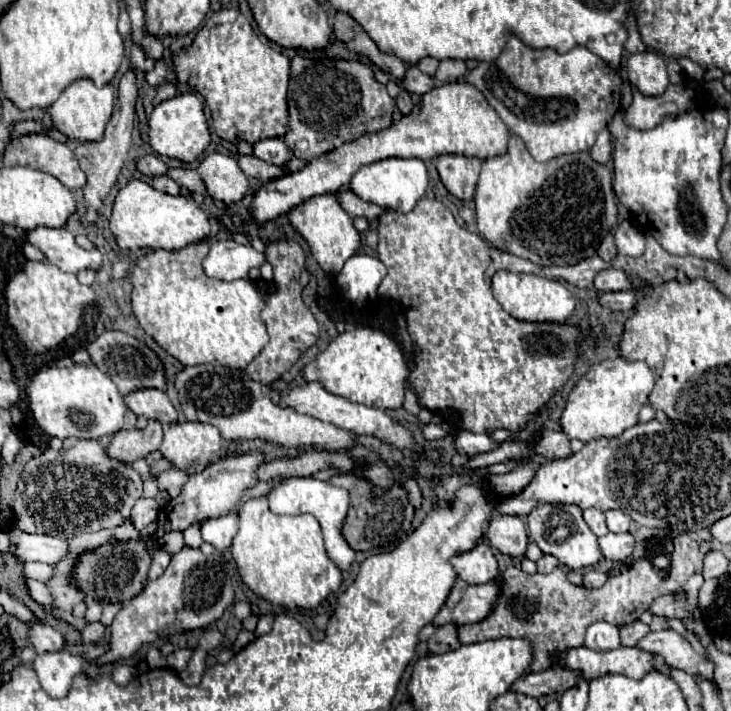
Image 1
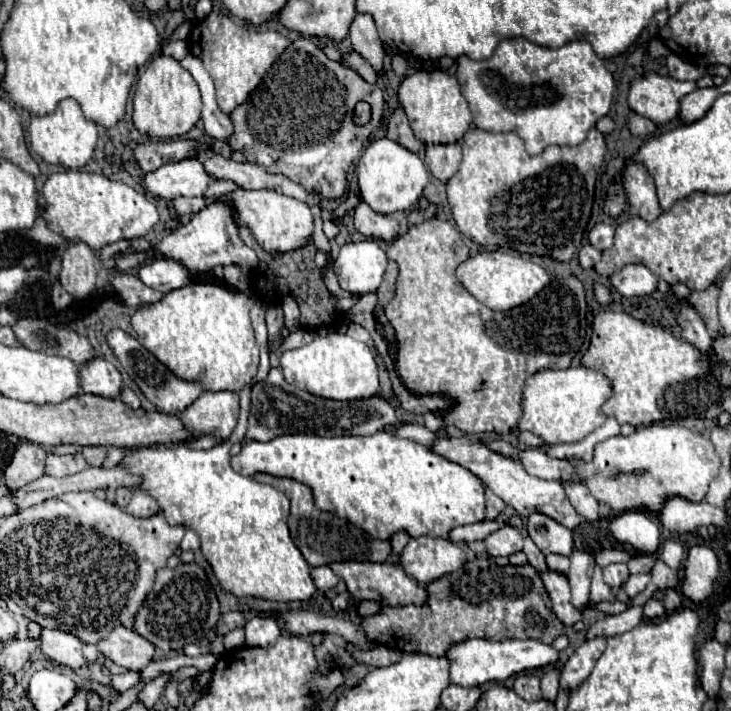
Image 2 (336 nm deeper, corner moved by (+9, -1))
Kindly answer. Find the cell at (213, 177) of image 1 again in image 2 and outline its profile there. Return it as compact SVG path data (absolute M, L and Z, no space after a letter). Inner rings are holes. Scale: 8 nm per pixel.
M199 160L171 162L145 176L147 190L165 200L177 196L203 196L209 188L211 174Z

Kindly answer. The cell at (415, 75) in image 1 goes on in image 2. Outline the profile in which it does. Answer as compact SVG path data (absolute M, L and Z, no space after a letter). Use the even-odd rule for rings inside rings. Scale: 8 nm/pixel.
M357 14L351 24L349 38L353 42L353 50L357 54L361 54L375 68L375 72L383 74L385 50L383 50L379 36L377 36L377 28L373 24L373 18L367 14Z

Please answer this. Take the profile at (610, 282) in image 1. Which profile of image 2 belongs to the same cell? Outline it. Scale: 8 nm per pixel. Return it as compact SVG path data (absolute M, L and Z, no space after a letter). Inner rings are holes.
M629 264L609 278L611 286L623 296L649 296L657 288L657 276L643 264Z

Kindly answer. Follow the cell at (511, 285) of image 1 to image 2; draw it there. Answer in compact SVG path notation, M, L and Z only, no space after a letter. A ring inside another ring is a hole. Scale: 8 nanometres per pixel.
M487 250L465 260L457 268L457 278L481 304L499 312L511 310L515 306L529 302L529 298L535 298L551 280L549 274L531 260L503 254L503 252L487 252Z

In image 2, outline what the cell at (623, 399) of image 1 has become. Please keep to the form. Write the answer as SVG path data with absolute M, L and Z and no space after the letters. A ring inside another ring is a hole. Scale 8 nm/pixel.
M585 366L537 372L525 382L523 418L519 420L517 430L533 432L547 446L579 442L607 420L607 416L601 414L601 406L609 400L609 394L613 394L609 378Z

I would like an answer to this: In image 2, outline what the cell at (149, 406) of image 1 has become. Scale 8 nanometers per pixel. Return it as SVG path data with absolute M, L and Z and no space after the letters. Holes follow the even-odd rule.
M93 358L87 362L85 368L79 370L79 376L81 388L87 394L101 394L103 398L119 398L121 394L123 378L119 370L103 358Z

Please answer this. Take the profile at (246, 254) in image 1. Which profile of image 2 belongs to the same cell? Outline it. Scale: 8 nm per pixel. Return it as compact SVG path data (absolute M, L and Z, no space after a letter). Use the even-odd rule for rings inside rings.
M157 258L139 270L141 282L163 294L189 284L191 276L193 274L187 266L181 266L181 262L167 260L167 258Z

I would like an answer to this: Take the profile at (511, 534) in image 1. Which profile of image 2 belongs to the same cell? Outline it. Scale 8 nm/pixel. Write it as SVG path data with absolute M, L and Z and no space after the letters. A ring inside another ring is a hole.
M505 524L485 538L485 546L491 556L511 556L513 552L519 552L523 548L523 536L515 526Z

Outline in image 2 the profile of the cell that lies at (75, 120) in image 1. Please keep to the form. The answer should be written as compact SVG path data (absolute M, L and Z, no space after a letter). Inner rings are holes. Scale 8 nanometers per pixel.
M73 98L61 100L53 114L33 116L29 124L29 138L31 138L33 152L39 154L49 164L61 164L71 170L85 166L87 160L93 156L97 134L99 134L97 124L85 118L85 114L81 112L81 106Z

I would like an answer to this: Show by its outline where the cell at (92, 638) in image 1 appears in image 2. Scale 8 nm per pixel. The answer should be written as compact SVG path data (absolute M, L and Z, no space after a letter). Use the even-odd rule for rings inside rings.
M115 626L107 638L97 642L97 648L105 658L131 672L141 672L155 654L155 646L149 640L125 626Z

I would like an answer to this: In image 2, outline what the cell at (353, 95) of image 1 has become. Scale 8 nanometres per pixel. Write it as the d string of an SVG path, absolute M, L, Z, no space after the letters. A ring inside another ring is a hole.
M311 38L291 42L255 94L231 112L235 134L227 144L267 172L283 174L323 198L339 198L347 186L351 162L359 158L367 138L381 122L385 100L379 86L365 82L345 64L329 60L315 42L303 40ZM361 100L369 102L373 116L365 126L355 126L353 108Z

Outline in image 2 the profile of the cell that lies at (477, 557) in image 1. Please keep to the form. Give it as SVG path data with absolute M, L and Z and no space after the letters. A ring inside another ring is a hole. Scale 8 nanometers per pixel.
M411 538L401 552L401 566L419 584L435 582L459 570L465 562L465 552L447 538Z

